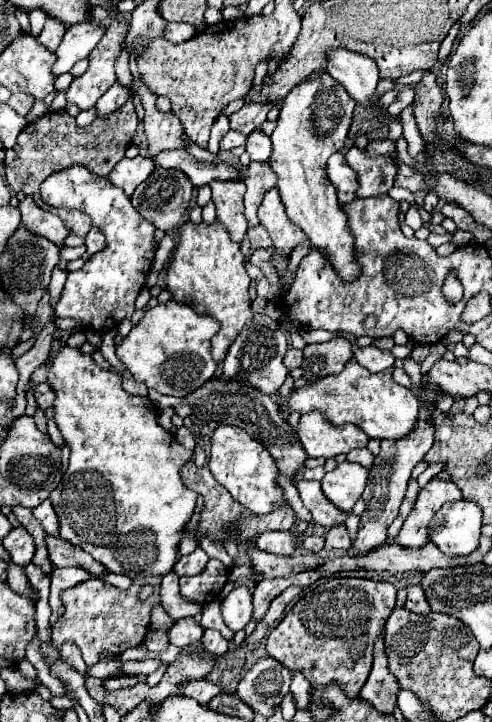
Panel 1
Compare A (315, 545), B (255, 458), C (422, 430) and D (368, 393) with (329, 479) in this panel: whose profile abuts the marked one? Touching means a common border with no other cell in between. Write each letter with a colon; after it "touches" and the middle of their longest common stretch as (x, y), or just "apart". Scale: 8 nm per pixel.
A: apart
B: apart
C: touches (366, 482)
D: apart

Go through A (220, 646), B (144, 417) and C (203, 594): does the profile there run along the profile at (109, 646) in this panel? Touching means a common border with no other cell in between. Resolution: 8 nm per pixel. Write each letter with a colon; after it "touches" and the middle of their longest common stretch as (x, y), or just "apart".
A: apart
B: touches (147, 576)
C: apart

